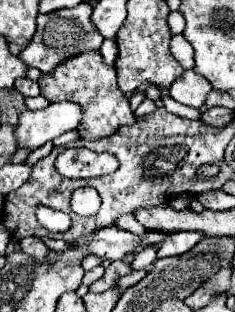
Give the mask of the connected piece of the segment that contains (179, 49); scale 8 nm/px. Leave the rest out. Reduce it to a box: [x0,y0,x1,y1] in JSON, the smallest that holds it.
[172,35,194,69]

